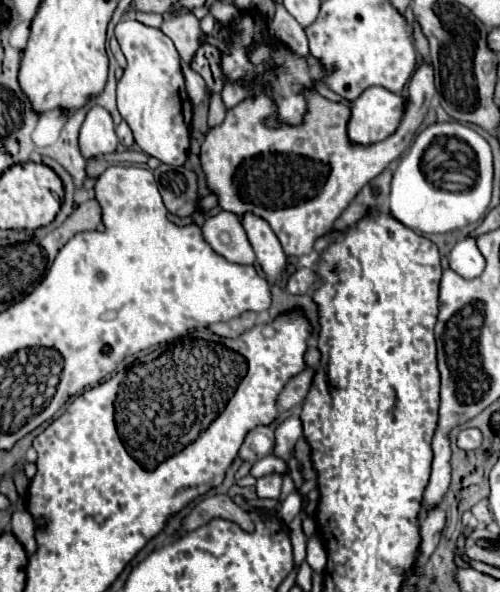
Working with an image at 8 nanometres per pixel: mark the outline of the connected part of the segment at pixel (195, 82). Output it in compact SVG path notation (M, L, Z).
M181 61L185 86L191 103L196 106L206 98L206 83L203 78Z

